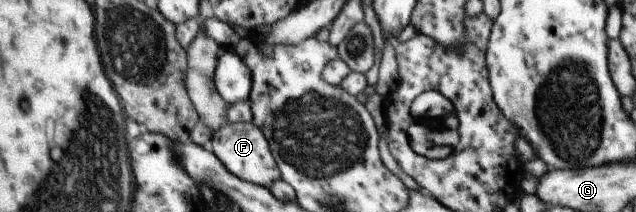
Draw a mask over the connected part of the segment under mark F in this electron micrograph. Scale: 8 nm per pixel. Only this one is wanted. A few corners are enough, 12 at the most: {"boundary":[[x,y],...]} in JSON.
{"boundary":[[226,123],[208,150],[236,178],[269,188],[280,174],[254,123]]}

